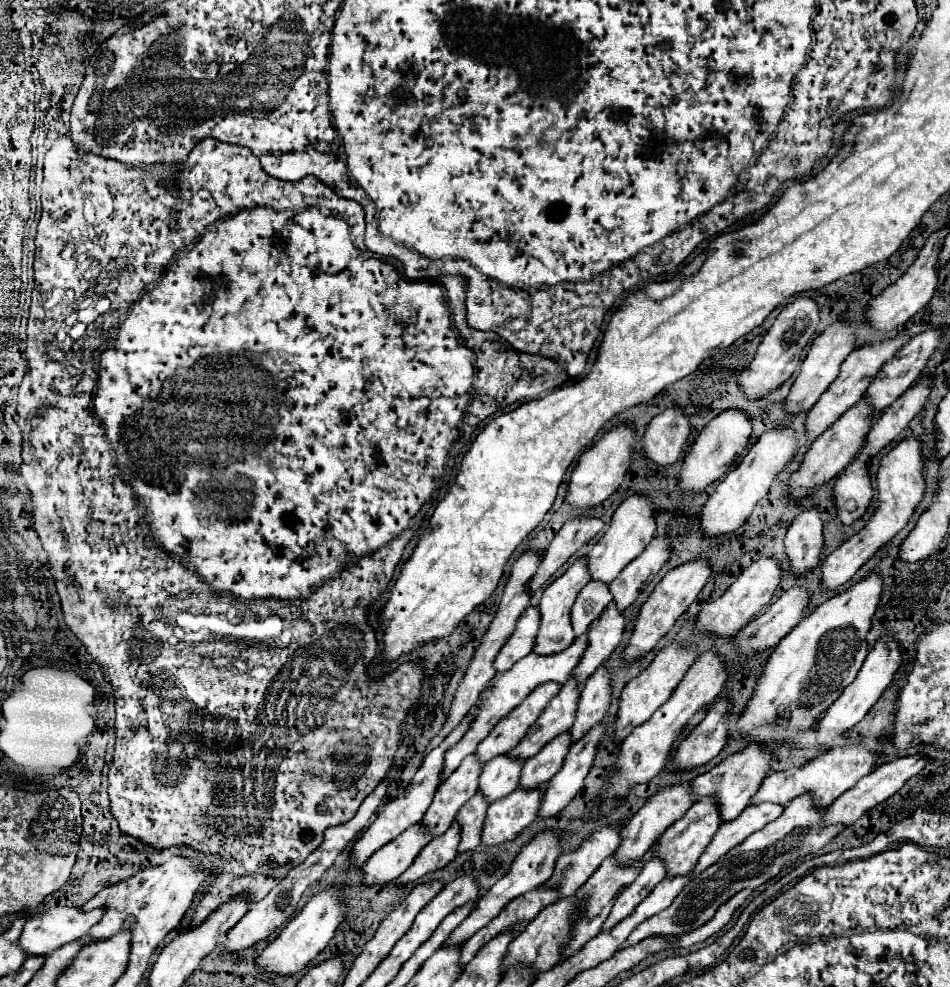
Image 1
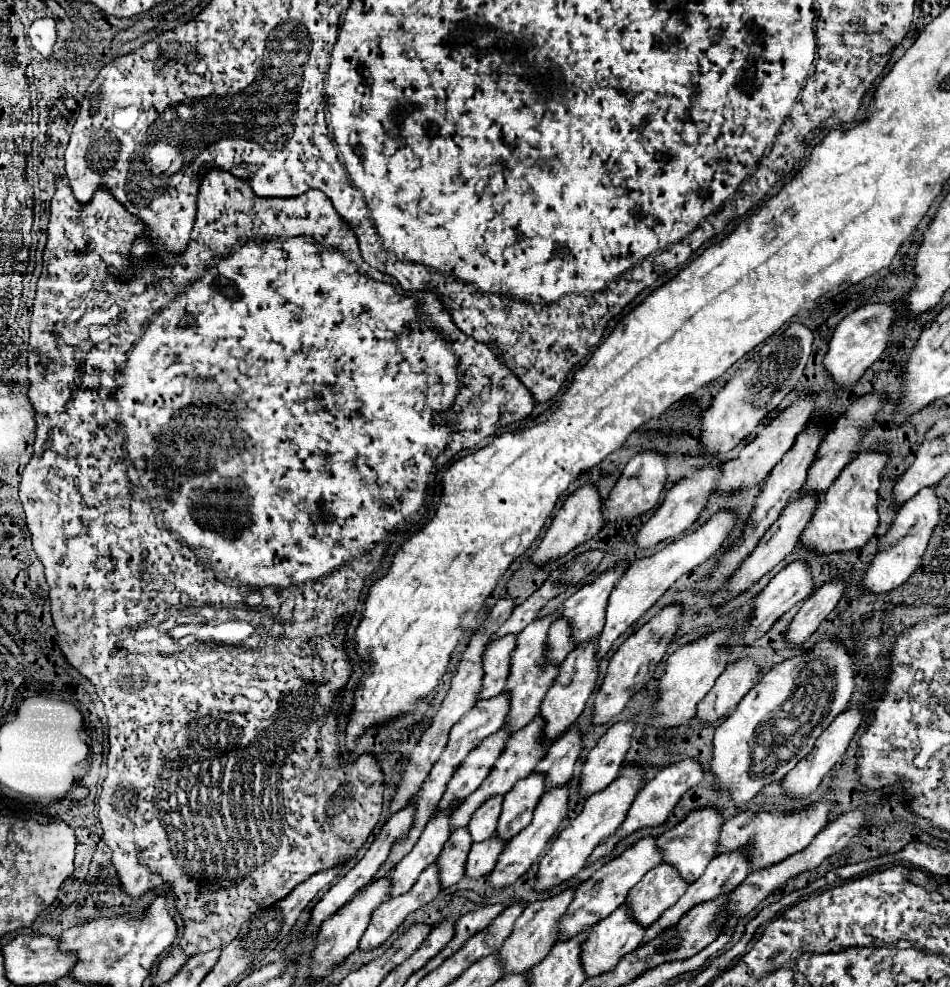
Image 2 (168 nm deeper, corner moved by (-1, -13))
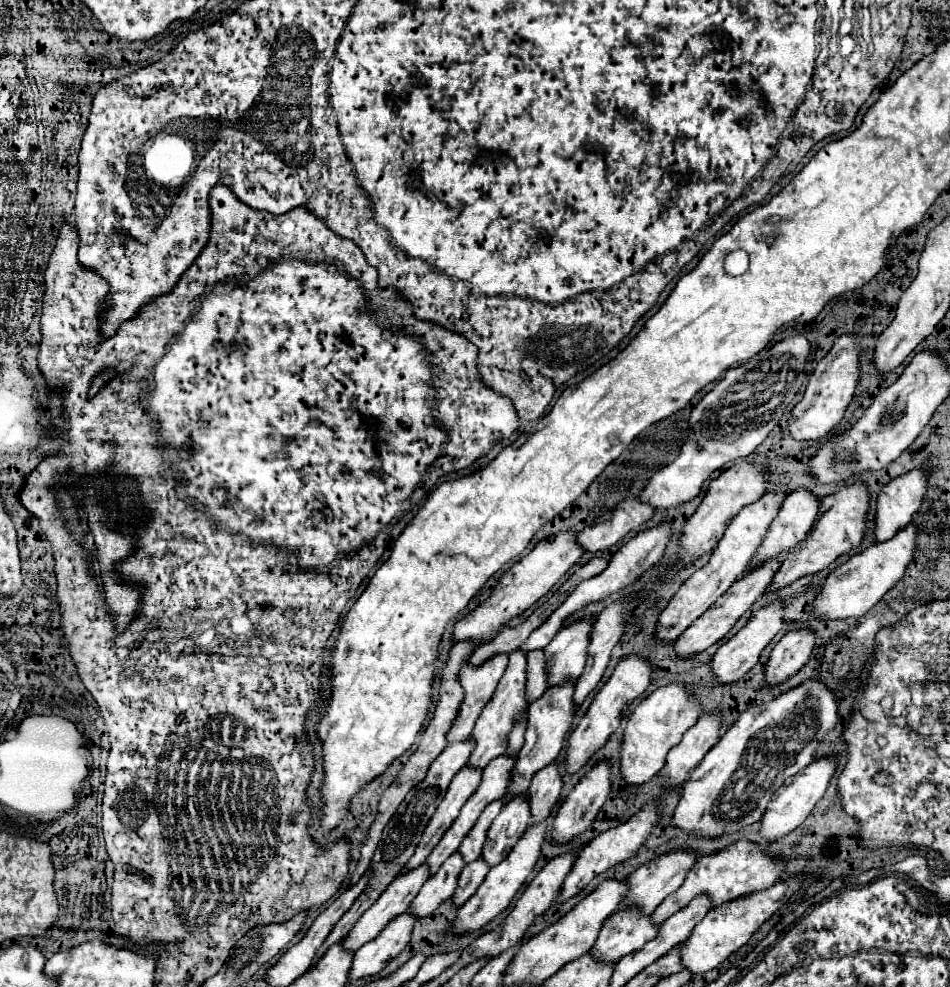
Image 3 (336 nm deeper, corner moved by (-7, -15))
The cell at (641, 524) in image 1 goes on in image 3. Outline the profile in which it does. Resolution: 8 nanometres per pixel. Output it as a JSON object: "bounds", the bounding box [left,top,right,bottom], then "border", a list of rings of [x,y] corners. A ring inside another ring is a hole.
{"bounds":[544,619,592,687],"border":[[[592,619],[576,621],[568,627],[564,627],[546,647],[544,647],[544,657],[546,657],[546,669],[548,669],[548,687],[564,685],[568,681],[578,679],[582,675],[582,667],[586,665],[586,647],[588,647],[588,637],[590,637],[590,627]]]}

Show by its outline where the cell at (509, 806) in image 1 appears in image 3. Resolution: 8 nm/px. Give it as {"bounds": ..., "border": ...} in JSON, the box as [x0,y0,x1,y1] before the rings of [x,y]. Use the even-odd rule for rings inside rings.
{"bounds":[452,859,490,907],"border":[[[476,859],[474,863],[464,865],[460,877],[458,877],[458,887],[452,895],[452,903],[456,907],[462,907],[480,887],[480,883],[484,881],[486,873],[490,871],[490,867],[486,867],[486,863],[482,863],[482,859]]]}

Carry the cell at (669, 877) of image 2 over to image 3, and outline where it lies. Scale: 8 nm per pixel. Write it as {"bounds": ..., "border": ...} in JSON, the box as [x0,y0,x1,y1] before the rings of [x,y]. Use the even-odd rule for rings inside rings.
{"bounds":[590,909,658,965],"border":[[[624,909],[614,917],[606,919],[596,943],[590,949],[590,955],[598,961],[616,965],[624,955],[630,955],[648,943],[658,927],[650,923],[648,917],[640,917],[638,911]]]}

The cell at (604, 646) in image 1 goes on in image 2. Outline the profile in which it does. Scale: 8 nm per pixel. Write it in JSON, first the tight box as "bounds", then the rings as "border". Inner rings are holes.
{"bounds":[540,637,602,741],"border":[[[598,637],[576,645],[574,651],[568,653],[568,657],[562,661],[560,677],[556,677],[556,685],[552,685],[552,689],[548,691],[548,697],[544,697],[544,705],[540,705],[540,715],[546,719],[546,729],[544,729],[546,739],[552,741],[560,737],[560,733],[564,733],[570,725],[574,725],[580,713],[584,711],[584,705],[592,695],[600,673],[602,659],[596,657],[596,649],[598,649]]]}

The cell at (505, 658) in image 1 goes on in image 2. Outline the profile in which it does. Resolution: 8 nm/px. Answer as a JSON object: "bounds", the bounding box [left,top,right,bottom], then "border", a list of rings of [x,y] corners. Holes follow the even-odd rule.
{"bounds":[482,635,516,699],"border":[[[504,635],[504,637],[492,641],[492,645],[488,647],[488,653],[484,653],[482,699],[500,695],[502,689],[506,687],[514,647],[516,647],[516,635]]]}

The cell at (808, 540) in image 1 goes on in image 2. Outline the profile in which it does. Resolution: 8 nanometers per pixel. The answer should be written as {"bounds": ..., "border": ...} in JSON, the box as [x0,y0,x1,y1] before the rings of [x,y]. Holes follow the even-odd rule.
{"bounds":[742,561,814,645],"border":[[[792,561],[792,563],[788,563],[782,571],[778,571],[772,579],[770,579],[770,583],[766,585],[766,589],[756,597],[756,601],[754,601],[754,611],[752,611],[752,623],[750,623],[750,627],[744,631],[744,635],[742,635],[742,643],[744,645],[752,645],[754,641],[758,641],[762,635],[766,635],[766,631],[772,627],[772,623],[778,619],[778,617],[782,617],[788,609],[792,609],[796,603],[800,603],[800,601],[804,601],[810,593],[814,591],[814,579],[812,579],[812,571],[810,571],[810,567],[808,567],[808,563],[806,561]]]}

